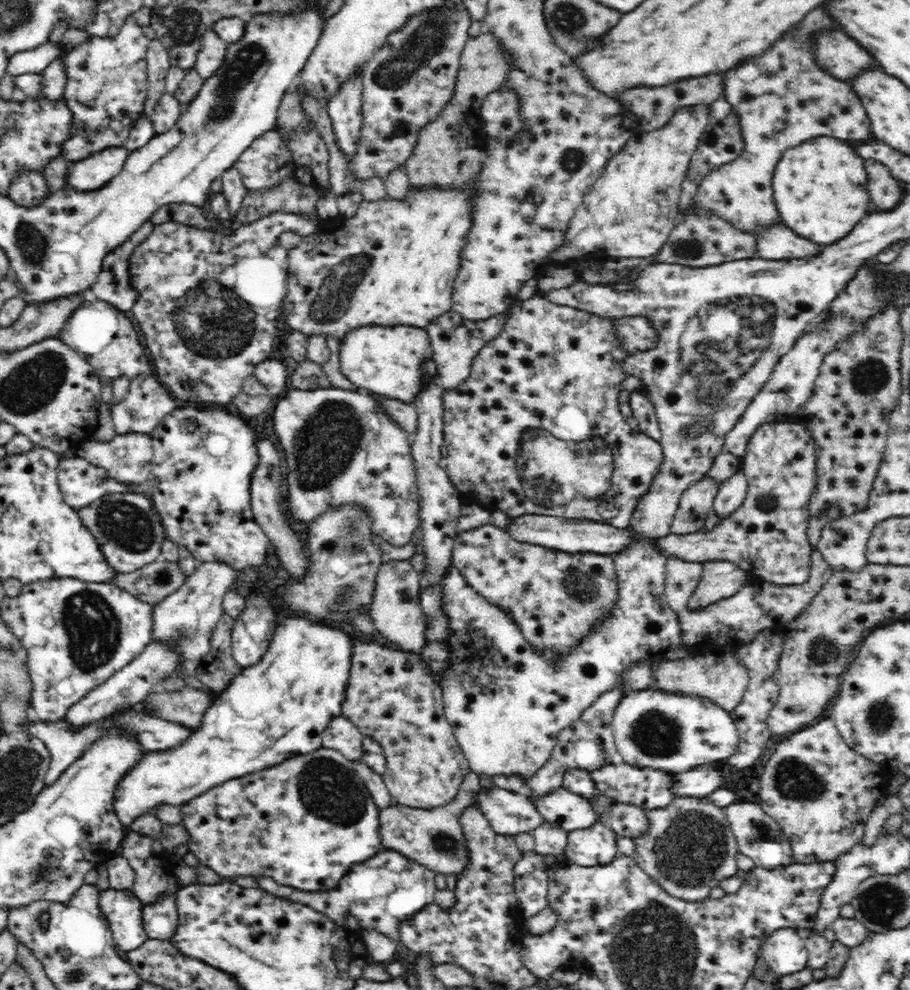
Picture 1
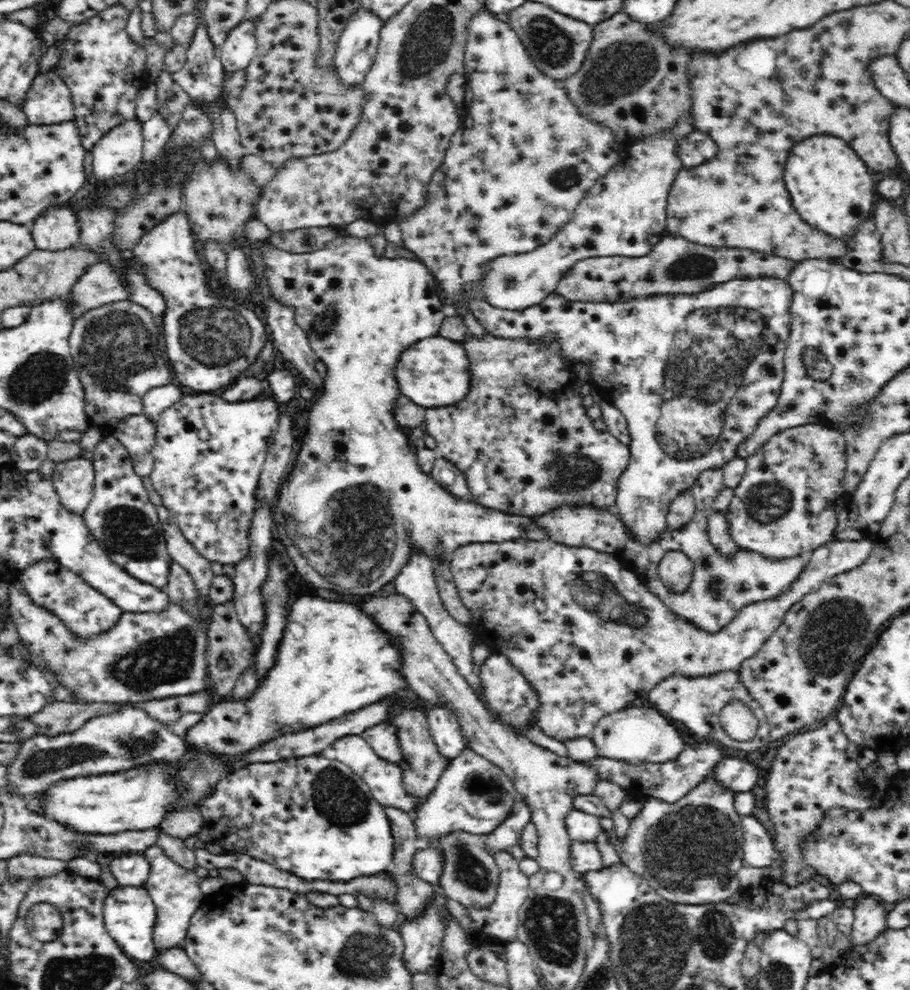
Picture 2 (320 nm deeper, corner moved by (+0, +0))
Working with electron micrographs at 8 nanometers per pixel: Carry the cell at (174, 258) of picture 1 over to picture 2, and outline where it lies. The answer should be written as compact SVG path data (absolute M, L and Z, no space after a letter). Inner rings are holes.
M176 212L162 220L154 228L145 232L134 245L133 260L141 264L148 284L163 296L166 303L162 315L162 356L166 356L172 376L178 378L178 390L182 396L202 396L206 392L220 394L223 389L230 388L235 380L240 380L258 364L258 354L270 340L270 331L262 320L262 305L256 298L242 296L234 291L227 282L222 283L212 273L210 264L206 264L206 256L197 256L196 237L192 233L190 219L185 213Z

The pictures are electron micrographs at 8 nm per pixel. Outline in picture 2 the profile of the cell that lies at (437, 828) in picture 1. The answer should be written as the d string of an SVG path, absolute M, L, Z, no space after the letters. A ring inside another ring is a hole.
M462 829L438 835L426 844L430 848L439 850L443 867L440 871L438 889L446 897L461 903L464 907L468 905L487 905L495 899L498 890L500 867L495 863L493 854L486 849L486 835L470 834Z

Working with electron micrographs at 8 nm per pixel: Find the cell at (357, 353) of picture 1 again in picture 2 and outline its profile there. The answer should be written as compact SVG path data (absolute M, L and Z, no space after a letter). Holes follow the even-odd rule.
M430 336L414 341L395 360L393 375L399 394L423 408L445 407L456 404L466 396L469 387L467 356L458 341L442 336Z

